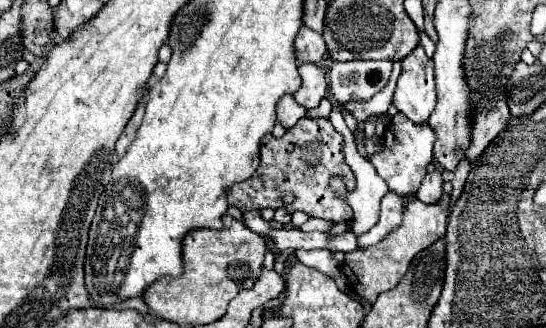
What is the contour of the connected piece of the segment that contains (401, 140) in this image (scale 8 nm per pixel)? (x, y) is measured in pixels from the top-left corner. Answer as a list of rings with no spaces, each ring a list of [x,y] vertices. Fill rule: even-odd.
[[[398,112],[386,124],[384,150],[380,154],[370,156],[368,160],[374,164],[378,176],[388,184],[392,192],[400,196],[414,196],[426,174],[426,166],[432,162],[434,140],[436,140],[436,134],[428,124],[416,124]]]

